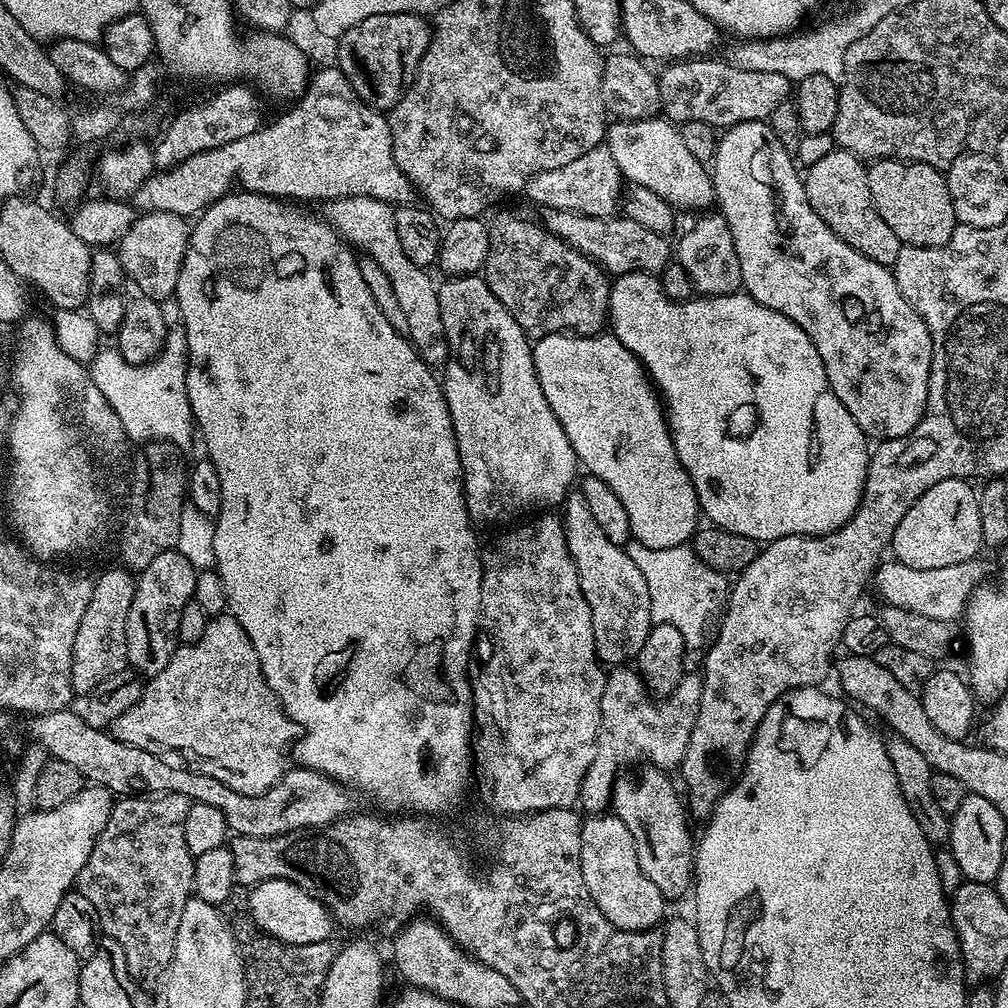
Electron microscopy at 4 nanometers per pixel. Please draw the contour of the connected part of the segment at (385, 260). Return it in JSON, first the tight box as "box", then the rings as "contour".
{"box":[326,196,450,366],"contour":[[[340,196],[337,200],[327,201],[326,208],[328,223],[349,245],[357,253],[374,258],[374,262],[386,270],[386,278],[390,278],[390,286],[394,286],[394,295],[402,306],[402,314],[406,314],[406,335],[418,355],[429,366],[443,365],[450,353],[442,326],[442,310],[438,306],[438,284],[428,277],[425,269],[406,258],[406,250],[402,250],[402,242],[398,242],[396,208],[369,196]]]}

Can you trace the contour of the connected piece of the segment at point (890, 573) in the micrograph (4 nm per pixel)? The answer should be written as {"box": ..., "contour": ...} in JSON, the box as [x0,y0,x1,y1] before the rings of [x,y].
{"box":[874,559,985,621],"contour":[[[983,559],[958,562],[958,566],[941,566],[938,570],[914,570],[914,566],[906,566],[899,562],[881,563],[874,573],[874,588],[885,601],[885,605],[902,610],[910,610],[914,614],[922,614],[926,618],[959,621],[968,606],[968,600],[977,588],[985,583]]]}

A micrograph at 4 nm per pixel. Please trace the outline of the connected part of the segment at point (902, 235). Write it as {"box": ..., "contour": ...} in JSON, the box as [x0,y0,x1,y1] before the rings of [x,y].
{"box":[868,160,957,248],"contour":[[[877,160],[868,168],[868,181],[870,198],[874,198],[874,206],[878,214],[882,214],[882,222],[886,222],[886,226],[898,234],[901,245],[929,248],[950,242],[950,234],[954,234],[957,223],[954,206],[950,202],[948,177],[941,169],[932,168],[929,164],[913,164],[907,160]]]}

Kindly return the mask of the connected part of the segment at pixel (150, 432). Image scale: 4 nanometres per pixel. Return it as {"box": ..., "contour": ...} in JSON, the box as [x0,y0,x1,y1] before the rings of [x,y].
{"box":[90,327,194,446],"contour":[[[169,327],[163,350],[149,364],[128,364],[126,358],[122,358],[119,347],[111,347],[106,348],[104,346],[99,349],[96,357],[90,363],[90,371],[94,386],[98,386],[98,390],[102,390],[102,398],[106,398],[106,402],[110,402],[114,414],[118,414],[118,422],[122,422],[125,437],[129,441],[167,442],[172,446],[188,444],[191,442],[192,436],[194,440],[194,421],[186,394],[188,347],[186,346],[183,327]]]}

